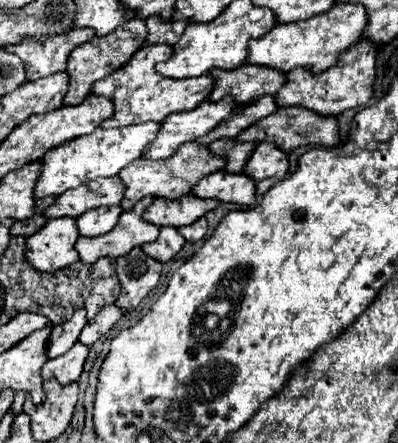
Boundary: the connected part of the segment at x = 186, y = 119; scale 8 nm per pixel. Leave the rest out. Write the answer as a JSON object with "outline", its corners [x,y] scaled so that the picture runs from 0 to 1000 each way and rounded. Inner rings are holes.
{"outline":[[[565,221],[550,230],[505,230],[490,248],[425,257],[394,298],[394,316],[374,325],[364,357],[369,361],[415,361],[455,325],[480,321],[525,293],[535,293],[555,271],[565,271],[590,244],[585,226]]]}

